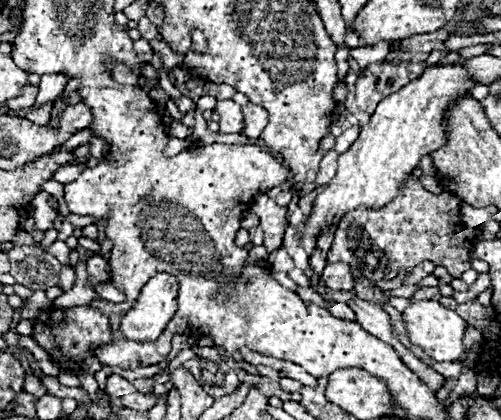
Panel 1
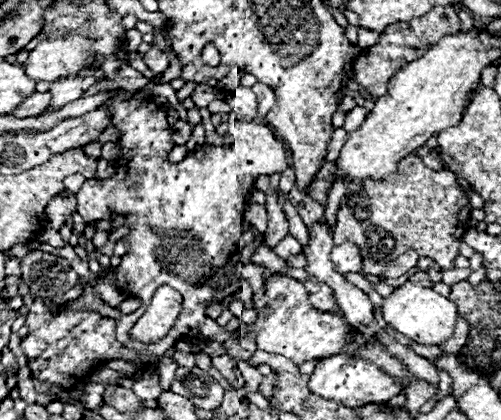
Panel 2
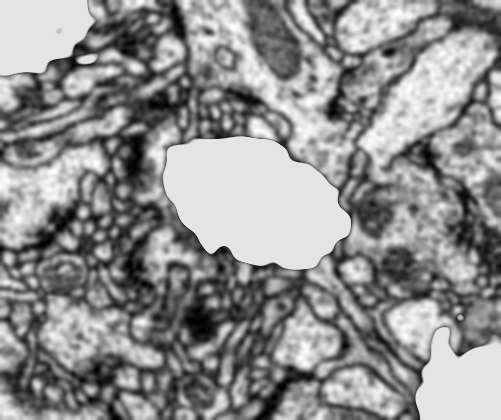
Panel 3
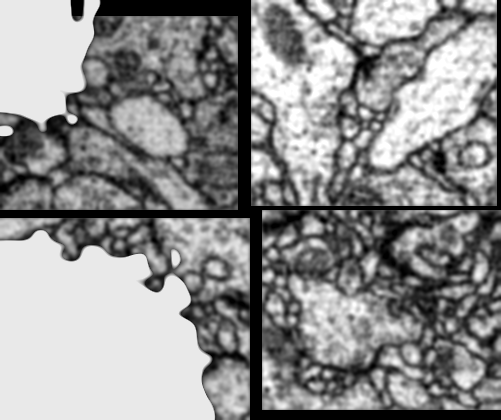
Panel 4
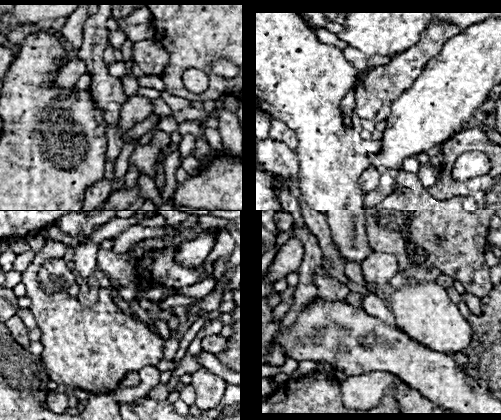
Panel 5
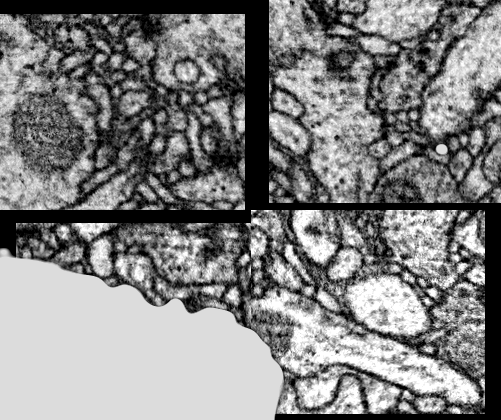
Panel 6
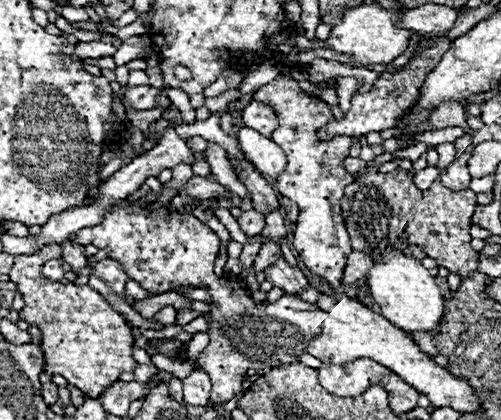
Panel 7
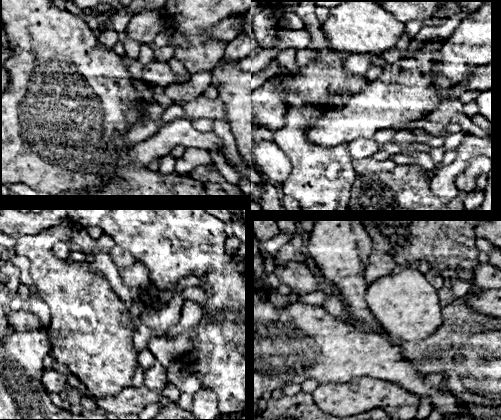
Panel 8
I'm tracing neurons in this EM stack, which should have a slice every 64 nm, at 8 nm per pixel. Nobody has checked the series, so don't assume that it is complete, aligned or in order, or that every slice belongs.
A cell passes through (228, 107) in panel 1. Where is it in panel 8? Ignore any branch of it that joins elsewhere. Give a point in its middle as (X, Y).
(271, 159)

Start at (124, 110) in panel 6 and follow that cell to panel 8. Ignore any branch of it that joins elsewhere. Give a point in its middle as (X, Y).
(155, 74)

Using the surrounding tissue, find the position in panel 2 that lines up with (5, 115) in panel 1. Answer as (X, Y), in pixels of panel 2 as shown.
(11, 125)

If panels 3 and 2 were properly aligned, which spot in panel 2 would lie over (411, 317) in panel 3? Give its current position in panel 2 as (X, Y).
(402, 299)

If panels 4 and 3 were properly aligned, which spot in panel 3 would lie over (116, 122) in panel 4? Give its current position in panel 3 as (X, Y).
(386, 318)

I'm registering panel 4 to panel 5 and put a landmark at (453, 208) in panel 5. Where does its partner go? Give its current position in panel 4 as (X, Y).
(455, 200)

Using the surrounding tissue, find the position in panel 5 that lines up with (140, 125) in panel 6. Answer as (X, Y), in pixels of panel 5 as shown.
(149, 130)

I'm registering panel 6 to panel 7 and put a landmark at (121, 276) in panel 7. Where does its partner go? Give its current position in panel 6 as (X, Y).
(149, 276)

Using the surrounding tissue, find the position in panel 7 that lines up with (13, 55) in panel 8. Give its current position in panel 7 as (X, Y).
(0, 77)

